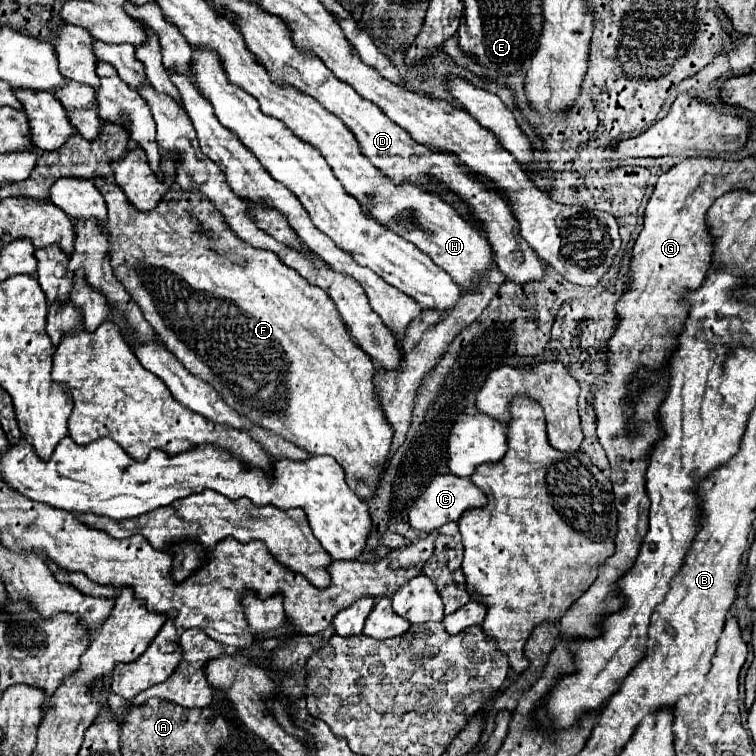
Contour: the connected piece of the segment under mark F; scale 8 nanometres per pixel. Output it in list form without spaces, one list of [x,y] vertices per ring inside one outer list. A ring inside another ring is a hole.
[[[95,176],[93,182],[95,182],[97,190],[101,192],[101,196],[105,198],[105,204],[107,204],[107,224],[105,224],[105,228],[107,228],[107,234],[111,238],[111,266],[115,270],[115,276],[119,276],[121,284],[127,288],[127,292],[131,292],[135,302],[141,306],[141,312],[143,312],[145,320],[153,326],[155,334],[167,346],[167,350],[173,352],[179,358],[179,362],[183,362],[183,366],[191,374],[195,374],[197,378],[211,384],[233,410],[237,410],[239,414],[251,418],[253,424],[259,424],[261,428],[267,428],[267,430],[283,436],[285,440],[293,442],[295,446],[307,450],[313,456],[319,456],[319,454],[331,456],[333,454],[333,458],[345,470],[345,480],[353,488],[353,492],[363,500],[373,496],[373,492],[379,484],[383,466],[387,462],[393,430],[387,424],[387,420],[383,416],[383,410],[379,410],[379,402],[377,402],[377,396],[373,392],[375,366],[373,366],[371,358],[357,344],[353,344],[353,340],[347,334],[347,328],[345,328],[335,304],[331,302],[331,298],[321,288],[307,284],[307,280],[303,280],[291,268],[285,268],[285,264],[279,262],[279,258],[273,252],[253,248],[253,246],[245,244],[243,240],[239,240],[231,232],[231,228],[225,224],[223,216],[215,210],[215,206],[201,192],[187,192],[187,190],[181,190],[181,188],[171,188],[153,210],[141,212],[135,206],[131,206],[125,192],[115,182],[107,182],[101,176]]]

